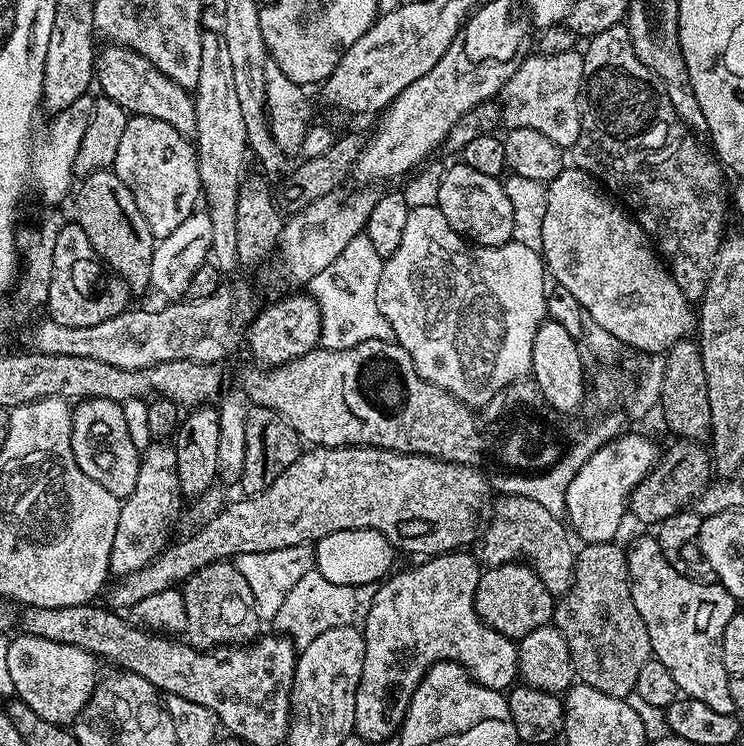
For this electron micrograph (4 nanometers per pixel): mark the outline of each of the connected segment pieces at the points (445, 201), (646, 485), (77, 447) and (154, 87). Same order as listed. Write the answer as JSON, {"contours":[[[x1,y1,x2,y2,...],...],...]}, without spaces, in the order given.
{"contours":[[[456,162,453,168,445,171,441,184,438,186,436,207,442,210,446,222,450,222,452,229,464,237,465,240,482,248,497,248,512,240,512,211,510,210,510,198,506,198,506,190,503,183,497,177,490,174,482,174,479,170,470,170,462,162]],[[694,440,671,441,668,449,664,448,659,460,644,478,633,488,628,497,627,511,636,520,644,524,658,526,666,518,685,511,707,490,714,476,714,465,709,449,703,443]],[[106,398,79,401,72,408,72,449,86,478,94,478,98,486,106,486,106,490,110,490,110,494,121,501,134,494,142,452,134,446,134,438,130,438,130,426,126,426,126,414,121,401]],[[109,43,107,47,101,47,96,53,94,80,98,88,100,84,99,91,118,102,125,112,134,116,162,118,162,122,170,122,178,134,191,137,196,130,193,93,166,78,166,74,162,74,162,70,158,70,158,66,154,66,142,54,118,44]]]}

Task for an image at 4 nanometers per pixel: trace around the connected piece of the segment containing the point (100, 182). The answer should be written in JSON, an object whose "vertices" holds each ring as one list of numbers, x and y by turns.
{"vertices":[[111,170,85,176,79,184,75,189,75,223,86,230,90,246,94,246,101,261,111,271,123,278,129,293,136,294,143,288,147,289,150,285,150,262,156,249,157,237,153,236,150,226,146,226,146,218,142,218,142,210,138,210,134,194,126,190,126,182,122,182,122,178,118,178]]}

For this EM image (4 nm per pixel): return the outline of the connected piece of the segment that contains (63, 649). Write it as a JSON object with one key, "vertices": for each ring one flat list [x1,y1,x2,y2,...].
{"vertices":[[23,634,17,636,17,640,11,641,7,655,7,669,10,670,15,695,46,721,71,725,101,679,97,657,66,642,49,642,46,638]]}

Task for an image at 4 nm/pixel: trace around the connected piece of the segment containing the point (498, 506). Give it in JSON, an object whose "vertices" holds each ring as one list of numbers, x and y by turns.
{"vertices":[[515,494,504,495,508,496,502,497,501,500,499,497,491,509,490,519,479,545,479,559,490,568,523,561,538,574,538,578,542,578,542,586,550,590,553,598,566,595,572,588,572,579,576,573,577,549,572,548,573,537,565,521,555,516,546,506,542,506,540,500]]}

